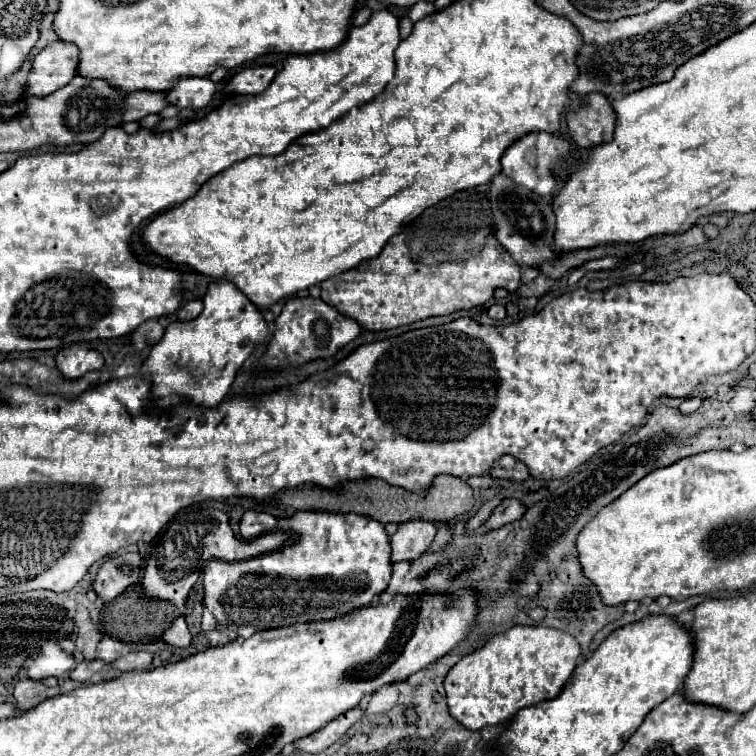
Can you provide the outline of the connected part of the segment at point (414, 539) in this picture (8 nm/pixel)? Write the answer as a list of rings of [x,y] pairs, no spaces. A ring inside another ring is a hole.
[[[412,520],[398,524],[396,534],[390,538],[392,546],[392,562],[400,560],[416,560],[426,550],[436,536],[436,524],[424,520]]]

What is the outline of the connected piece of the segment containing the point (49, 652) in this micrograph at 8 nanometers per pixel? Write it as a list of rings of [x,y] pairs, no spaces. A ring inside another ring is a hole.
[[[46,642],[42,646],[42,650],[38,652],[38,658],[30,664],[28,668],[28,676],[32,680],[42,680],[48,676],[62,676],[64,672],[74,668],[74,656],[66,654],[58,642]]]

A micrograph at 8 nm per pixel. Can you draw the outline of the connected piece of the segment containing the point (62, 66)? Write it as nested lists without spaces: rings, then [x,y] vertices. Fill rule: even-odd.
[[[56,40],[50,46],[46,46],[36,58],[34,58],[34,66],[30,70],[30,80],[26,82],[26,96],[48,96],[54,90],[66,86],[72,76],[76,76],[78,72],[78,46],[74,42],[62,42]]]

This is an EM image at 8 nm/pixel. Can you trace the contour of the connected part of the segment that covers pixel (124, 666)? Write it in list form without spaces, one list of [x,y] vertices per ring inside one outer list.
[[[132,652],[132,654],[126,654],[126,656],[118,658],[114,666],[118,670],[128,672],[128,670],[146,670],[150,666],[150,662],[152,662],[152,654],[148,654],[148,652]]]

